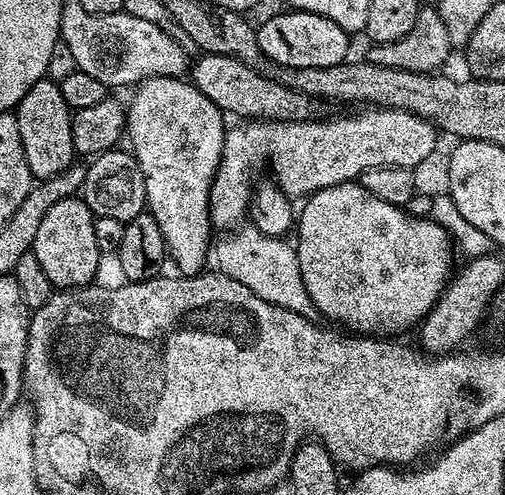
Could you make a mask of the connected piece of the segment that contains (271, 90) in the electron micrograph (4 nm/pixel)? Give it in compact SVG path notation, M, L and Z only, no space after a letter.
M202 54L200 58L198 63L196 60L192 64L191 82L223 113L242 115L240 118L245 121L291 119L300 123L318 114L318 100L309 99L289 87L279 85L273 79L263 77L254 67L248 67L243 61L235 61L235 57Z

